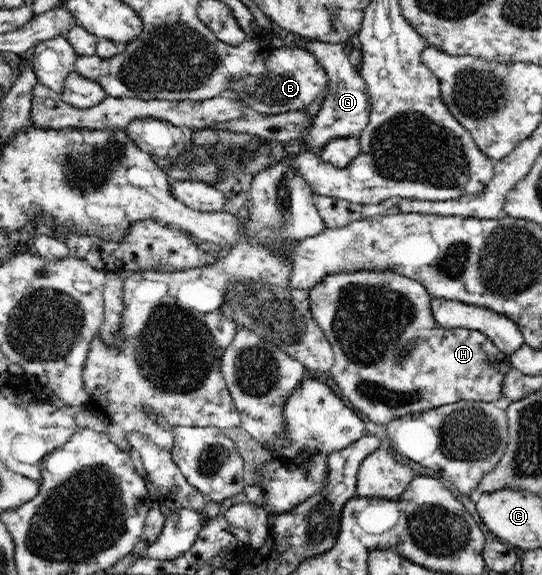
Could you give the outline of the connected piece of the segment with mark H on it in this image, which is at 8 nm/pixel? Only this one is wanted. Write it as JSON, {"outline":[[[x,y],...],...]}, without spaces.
{"outline":[[[356,270],[326,274],[322,278],[322,281],[316,283],[309,290],[308,301],[310,311],[314,315],[315,321],[322,327],[324,335],[327,336],[335,354],[330,375],[334,379],[334,382],[336,382],[338,389],[342,391],[344,399],[350,401],[356,409],[360,409],[366,417],[369,417],[370,421],[386,426],[393,419],[405,415],[414,415],[418,412],[456,403],[460,400],[481,401],[484,403],[494,402],[499,406],[506,403],[505,397],[501,394],[502,385],[504,385],[504,376],[509,369],[514,368],[509,355],[506,355],[503,351],[499,351],[495,343],[492,343],[492,340],[488,339],[487,335],[480,333],[480,331],[466,328],[444,329],[443,327],[439,327],[439,323],[436,323],[432,317],[431,295],[419,281],[398,274],[394,270]]]}

